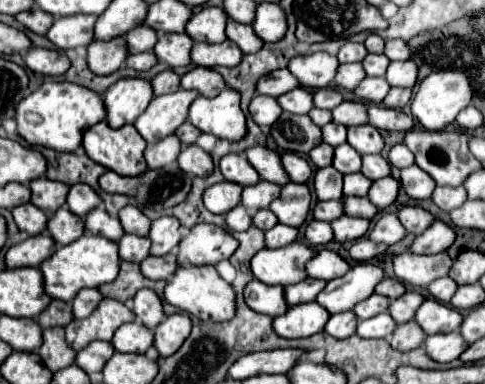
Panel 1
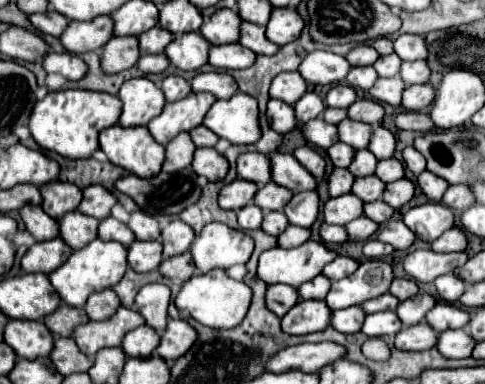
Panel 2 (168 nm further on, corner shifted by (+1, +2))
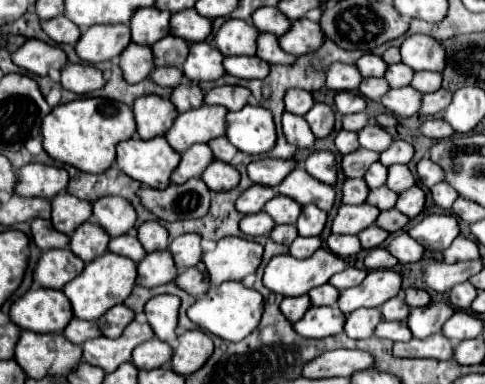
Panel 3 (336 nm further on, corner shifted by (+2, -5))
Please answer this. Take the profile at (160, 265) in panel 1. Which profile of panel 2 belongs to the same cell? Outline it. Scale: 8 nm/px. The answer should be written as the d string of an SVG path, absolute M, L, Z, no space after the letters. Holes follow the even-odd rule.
M186 252L186 254L180 254L180 256L164 260L164 264L158 270L160 270L162 276L166 276L170 280L186 282L196 272L196 266L192 262L192 254Z

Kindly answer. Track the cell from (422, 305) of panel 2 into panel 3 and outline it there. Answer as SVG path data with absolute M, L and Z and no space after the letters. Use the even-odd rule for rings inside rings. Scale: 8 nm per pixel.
M435 301L425 307L411 309L407 317L407 327L413 333L413 337L425 339L433 333L439 333L443 323L449 319L449 315L453 315L453 309L447 303Z

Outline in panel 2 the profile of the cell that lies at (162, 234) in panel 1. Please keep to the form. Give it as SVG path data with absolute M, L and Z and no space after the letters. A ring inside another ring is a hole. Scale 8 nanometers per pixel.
M174 220L168 226L164 226L160 236L160 242L164 246L164 258L184 254L190 248L194 236L194 230L188 224L182 224L180 220Z

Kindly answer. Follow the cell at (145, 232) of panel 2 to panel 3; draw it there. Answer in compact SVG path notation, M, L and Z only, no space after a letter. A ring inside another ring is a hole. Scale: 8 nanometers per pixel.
M147 221L137 229L137 239L145 251L161 251L169 245L169 233L159 221Z

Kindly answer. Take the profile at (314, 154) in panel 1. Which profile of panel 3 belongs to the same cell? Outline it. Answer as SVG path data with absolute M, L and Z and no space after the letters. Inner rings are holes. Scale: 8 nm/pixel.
M357 149L353 153L347 153L341 159L343 175L345 177L363 177L367 167L377 159L379 159L379 155L375 151L367 151L367 149Z

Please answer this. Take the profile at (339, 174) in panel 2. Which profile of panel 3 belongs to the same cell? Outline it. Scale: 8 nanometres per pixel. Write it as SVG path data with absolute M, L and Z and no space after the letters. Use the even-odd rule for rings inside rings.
M345 179L343 183L343 203L351 203L351 205L359 205L365 203L369 193L369 187L363 179Z

